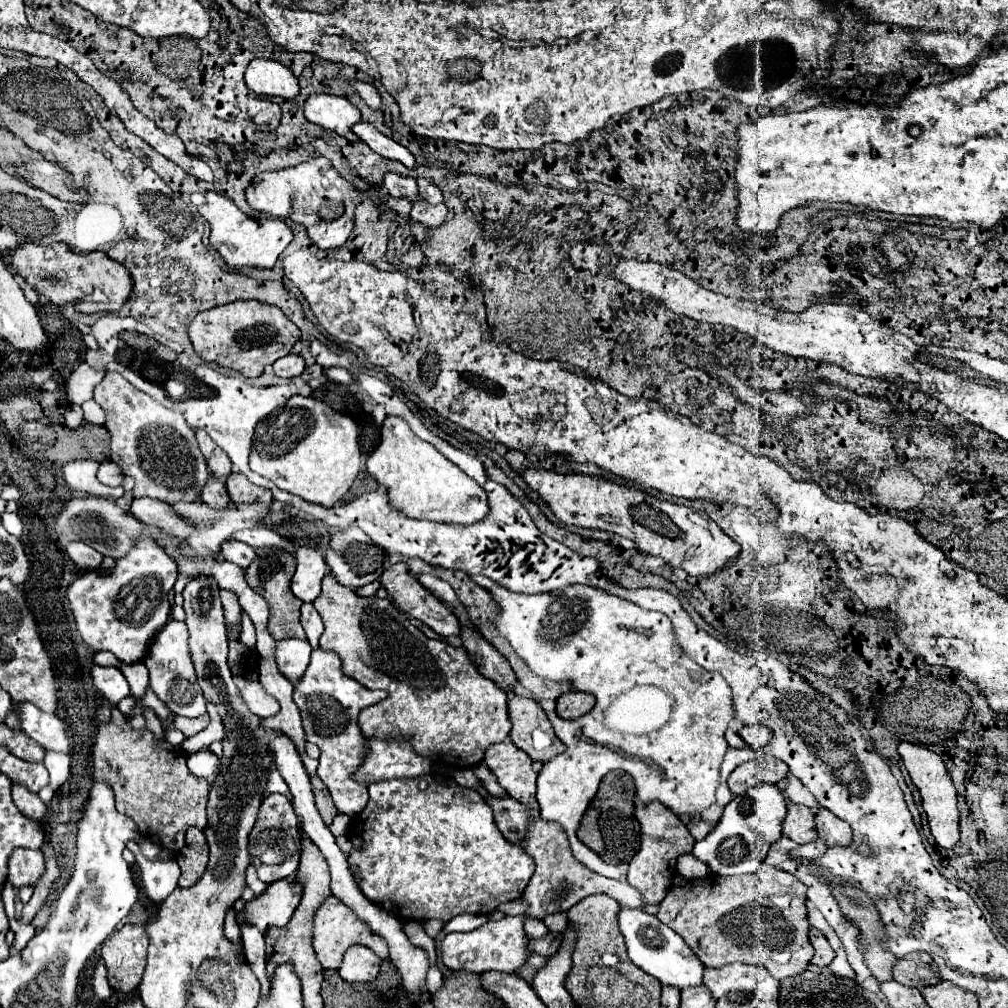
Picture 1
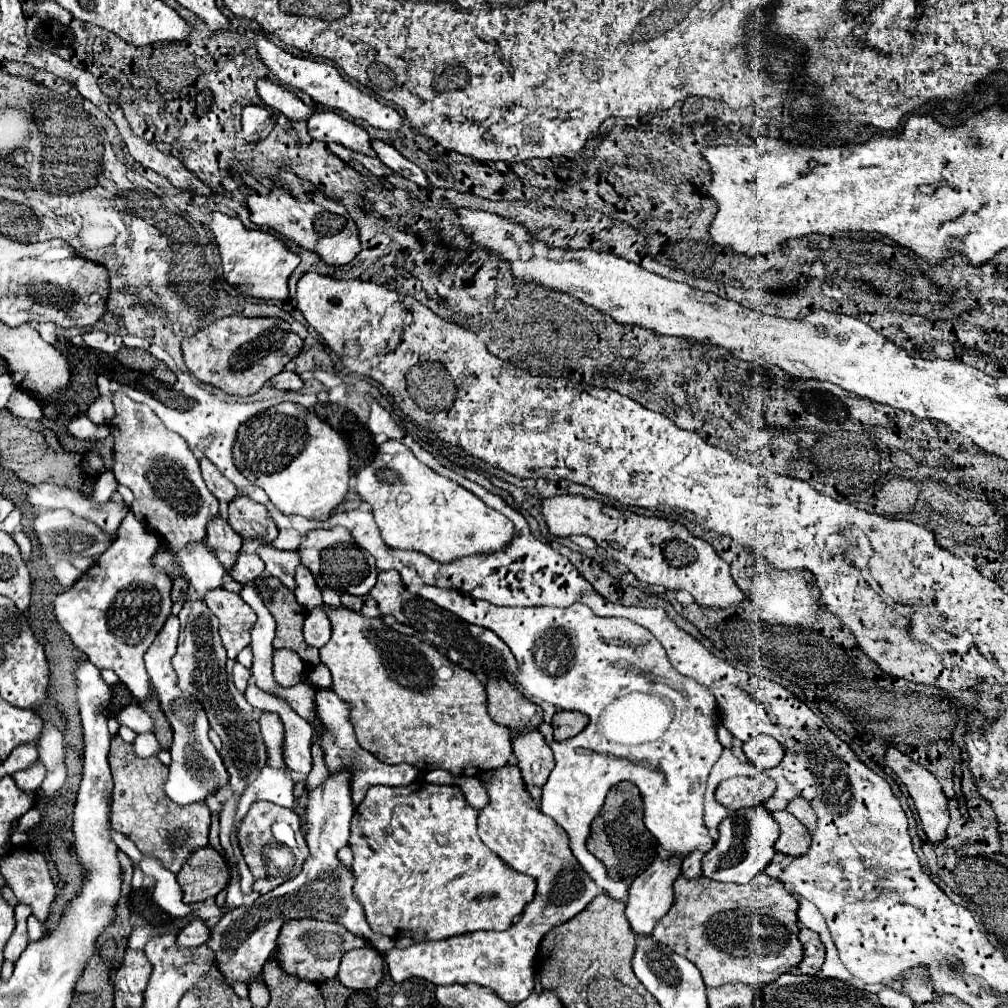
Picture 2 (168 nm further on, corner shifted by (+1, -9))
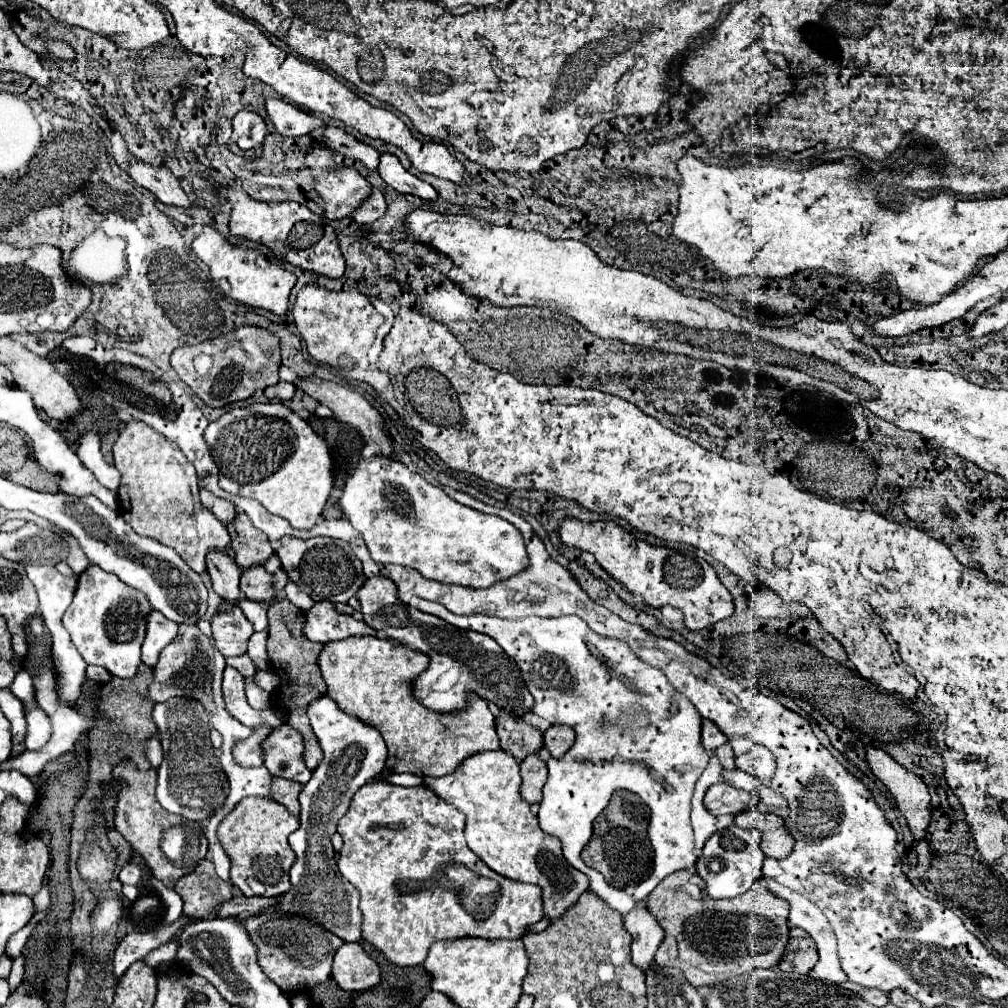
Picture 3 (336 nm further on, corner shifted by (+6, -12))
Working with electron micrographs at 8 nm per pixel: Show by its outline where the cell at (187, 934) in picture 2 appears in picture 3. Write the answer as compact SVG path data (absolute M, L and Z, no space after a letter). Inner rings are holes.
M169 941L161 947L157 947L155 951L151 951L145 961L151 965L151 967L157 967L157 965L163 965L163 963L171 963L175 961L175 955L177 955L177 941Z

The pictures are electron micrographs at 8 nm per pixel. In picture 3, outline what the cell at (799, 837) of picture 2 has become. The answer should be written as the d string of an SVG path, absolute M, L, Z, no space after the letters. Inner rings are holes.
M747 809L735 817L735 825L745 829L759 829L763 833L761 849L767 857L783 859L791 855L795 839L785 827L785 821L773 813L761 813L757 809Z

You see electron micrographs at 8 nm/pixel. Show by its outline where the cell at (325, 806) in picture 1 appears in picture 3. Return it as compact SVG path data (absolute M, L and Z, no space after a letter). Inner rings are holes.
M283 595L279 599L275 599L269 609L269 641L267 641L267 653L271 659L271 667L275 673L281 673L287 681L281 681L281 685L273 691L273 709L283 715L283 721L291 727L295 727L305 741L305 753L303 759L307 763L307 767L311 771L317 769L317 765L323 761L323 751L315 739L315 733L311 731L309 719L305 715L305 707L307 703L311 703L313 699L319 699L321 695L325 695L325 681L321 677L321 671L317 667L317 655L321 651L321 643L311 643L307 639L303 639L303 611L299 611L299 607L295 607L291 601L287 601Z

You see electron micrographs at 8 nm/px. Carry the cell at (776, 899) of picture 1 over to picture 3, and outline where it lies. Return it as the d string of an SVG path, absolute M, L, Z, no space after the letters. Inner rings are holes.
M677 871L665 877L647 897L647 905L651 913L655 915L655 919L665 931L665 939L655 953L655 961L659 965L679 967L693 987L725 983L729 977L751 973L753 969L759 969L759 967L777 967L777 963L783 959L783 949L789 943L789 925L787 925L789 903L787 901L771 893L759 881L753 883L753 887L747 893L733 899L711 899L705 893L701 899L693 899L683 889L685 885L691 885L691 883L705 887L699 875L693 875L689 871Z

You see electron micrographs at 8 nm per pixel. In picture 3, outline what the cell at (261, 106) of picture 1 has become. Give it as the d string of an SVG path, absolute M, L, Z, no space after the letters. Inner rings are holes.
M239 111L233 119L233 139L241 149L251 149L251 147L261 147L263 137L267 133L267 125L263 117L259 117L253 111Z

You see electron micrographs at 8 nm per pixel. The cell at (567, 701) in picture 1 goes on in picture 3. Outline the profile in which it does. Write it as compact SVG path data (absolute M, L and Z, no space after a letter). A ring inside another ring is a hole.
M553 725L545 733L545 747L553 757L561 757L575 741L575 731L567 725Z

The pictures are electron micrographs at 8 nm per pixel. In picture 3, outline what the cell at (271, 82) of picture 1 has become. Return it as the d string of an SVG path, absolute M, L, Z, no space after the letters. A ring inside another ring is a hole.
M271 97L267 99L265 107L275 129L285 137L299 137L299 135L307 135L317 127L325 127L325 123L319 117L301 111L295 105L285 103L283 99Z

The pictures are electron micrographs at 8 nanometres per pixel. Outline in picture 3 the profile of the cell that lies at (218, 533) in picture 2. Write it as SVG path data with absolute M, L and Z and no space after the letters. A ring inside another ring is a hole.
M209 551L207 555L207 573L211 575L213 589L219 597L227 601L237 601L241 597L239 591L239 575L241 567L235 563L235 559L225 551Z

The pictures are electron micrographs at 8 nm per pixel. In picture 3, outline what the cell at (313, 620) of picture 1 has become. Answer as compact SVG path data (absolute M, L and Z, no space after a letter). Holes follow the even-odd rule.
M317 601L305 613L303 633L313 643L327 643L351 635L377 635L377 631L371 629L367 623L355 621L351 615L337 613L333 603L327 601Z

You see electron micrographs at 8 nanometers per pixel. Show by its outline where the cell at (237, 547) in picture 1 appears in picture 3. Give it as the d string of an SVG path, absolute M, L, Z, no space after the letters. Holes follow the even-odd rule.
M247 567L241 573L241 591L247 599L257 603L271 603L275 595L271 593L271 575L261 567Z

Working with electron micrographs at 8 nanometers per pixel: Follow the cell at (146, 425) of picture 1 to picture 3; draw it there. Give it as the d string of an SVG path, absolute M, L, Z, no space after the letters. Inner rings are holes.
M129 421L119 431L113 445L115 467L121 471L119 511L135 533L153 537L159 543L173 547L179 557L197 573L205 571L205 555L211 549L227 551L227 527L199 501L195 467L187 461L181 449L159 435L143 421Z

